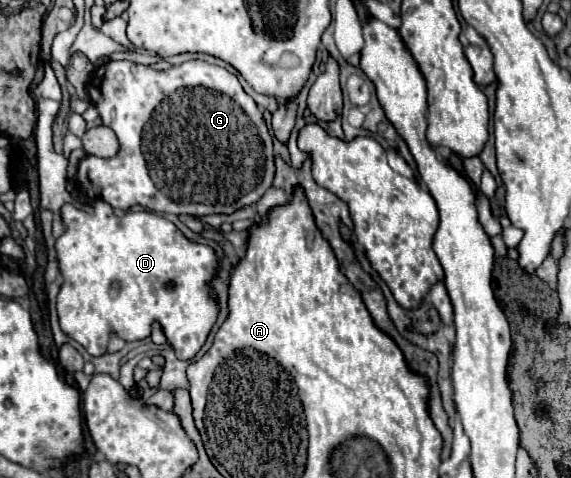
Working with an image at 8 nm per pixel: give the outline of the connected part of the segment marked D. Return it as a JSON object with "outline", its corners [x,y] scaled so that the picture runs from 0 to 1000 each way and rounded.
{"outline":[[[170,421],[163,429],[163,446],[114,425],[107,433],[107,458],[114,487],[96,500],[103,567],[110,575],[110,605],[100,617],[107,692],[145,722],[156,743],[177,747],[187,734],[191,701],[201,697],[215,713],[250,713],[261,709],[264,680],[278,676],[310,747],[317,755],[338,751],[363,713],[384,659],[384,630],[380,621],[370,621],[370,588],[384,567],[377,521],[331,504],[282,450],[261,441],[201,450],[187,421]]]}

